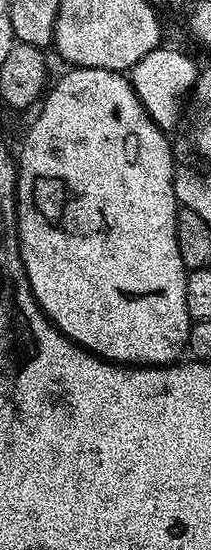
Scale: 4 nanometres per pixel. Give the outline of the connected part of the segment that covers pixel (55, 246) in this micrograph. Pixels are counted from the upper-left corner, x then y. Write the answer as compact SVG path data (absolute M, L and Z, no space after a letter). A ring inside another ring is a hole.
M74 67L66 69L58 80L53 80L52 86L45 92L41 100L40 108L42 112L34 119L34 124L26 131L26 140L22 143L22 156L19 154L16 159L16 170L18 182L16 184L16 206L18 208L18 243L22 246L22 260L26 276L30 282L30 291L36 297L36 301L41 305L42 312L49 317L50 322L57 327L58 332L72 340L78 347L83 347L91 355L97 355L99 359L105 359L107 363L119 365L137 365L139 367L164 367L172 363L179 362L181 351L187 350L190 342L190 324L192 322L188 313L188 301L186 300L186 276L188 274L184 261L180 261L180 249L176 249L176 217L180 206L176 193L174 192L174 152L171 140L167 132L161 131L152 120L150 114L144 109L142 102L136 97L134 87L129 78L121 71L109 71L108 69L96 69L95 67Z

